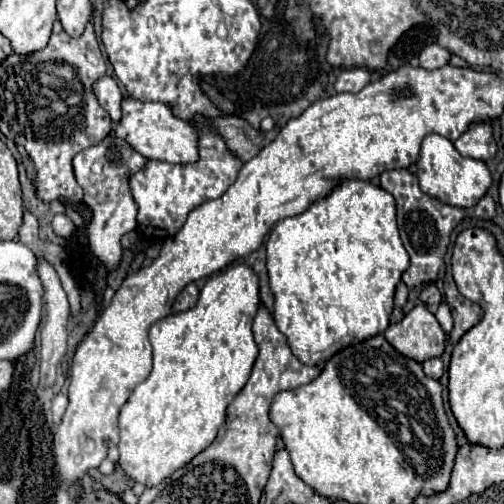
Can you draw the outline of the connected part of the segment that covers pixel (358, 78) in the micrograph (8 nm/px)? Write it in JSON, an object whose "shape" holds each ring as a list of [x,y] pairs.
{"shape":[[[350,68],[342,70],[334,88],[338,92],[358,92],[370,82],[370,72],[366,68]]]}

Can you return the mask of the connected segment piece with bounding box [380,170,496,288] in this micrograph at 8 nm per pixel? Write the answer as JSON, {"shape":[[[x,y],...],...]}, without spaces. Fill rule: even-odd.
{"shape":[[[408,170],[382,172],[380,174],[380,188],[390,192],[394,196],[394,200],[396,200],[400,236],[402,236],[406,252],[410,254],[410,266],[402,274],[402,280],[406,282],[408,288],[436,282],[438,276],[442,274],[442,270],[444,270],[444,254],[446,254],[446,248],[448,248],[448,242],[450,242],[450,232],[456,226],[456,214],[458,214],[458,220],[462,220],[462,218],[492,220],[494,214],[496,214],[496,204],[494,204],[494,200],[490,196],[484,196],[472,208],[454,208],[454,206],[438,202],[436,198],[430,198],[428,194],[424,194],[420,190],[418,178],[414,174],[410,174]]]}

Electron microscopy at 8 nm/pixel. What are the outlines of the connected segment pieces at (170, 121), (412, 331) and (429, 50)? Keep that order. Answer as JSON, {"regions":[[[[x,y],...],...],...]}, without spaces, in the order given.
{"regions":[[[[124,98],[122,102],[122,120],[116,126],[114,134],[124,138],[136,152],[148,160],[160,160],[170,164],[194,164],[198,162],[198,130],[172,114],[172,108],[162,102],[140,102]]],[[[414,306],[400,322],[390,324],[384,338],[404,356],[424,362],[444,352],[444,330],[426,306]]],[[[430,44],[420,52],[420,66],[426,70],[436,70],[440,66],[446,66],[450,60],[450,52],[438,44]]]]}

